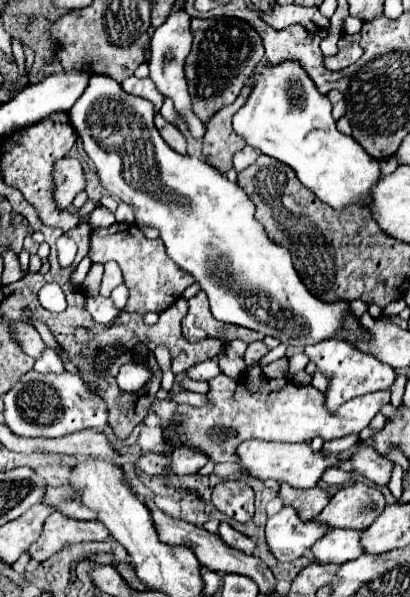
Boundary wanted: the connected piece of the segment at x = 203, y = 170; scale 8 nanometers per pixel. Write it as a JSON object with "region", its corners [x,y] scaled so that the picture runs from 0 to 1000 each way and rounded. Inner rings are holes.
{"region":[[[224,124],[215,147],[171,184],[171,201],[195,221],[205,251],[239,281],[249,312],[273,328],[327,348],[332,375],[390,385],[390,399],[400,402],[415,432],[444,452],[463,456],[488,482],[507,492],[522,533],[683,566],[683,573],[702,580],[741,583],[751,576],[776,576],[785,570],[815,566],[824,553],[844,553],[849,559],[863,559],[863,566],[893,566],[893,573],[902,573],[902,556],[883,546],[878,533],[854,523],[854,509],[844,503],[785,506],[780,499],[766,499],[766,492],[756,492],[712,446],[707,422],[654,402],[644,382],[620,369],[620,342],[605,335],[580,308],[561,305],[541,288],[532,288],[498,268],[444,261],[415,251],[415,245],[395,235],[376,211],[376,191],[380,188],[371,171],[307,157],[293,141],[263,127]],[[624,492],[644,492],[673,516],[673,543],[639,543],[634,536],[624,536],[624,529],[605,526],[595,506],[605,496]]]}

